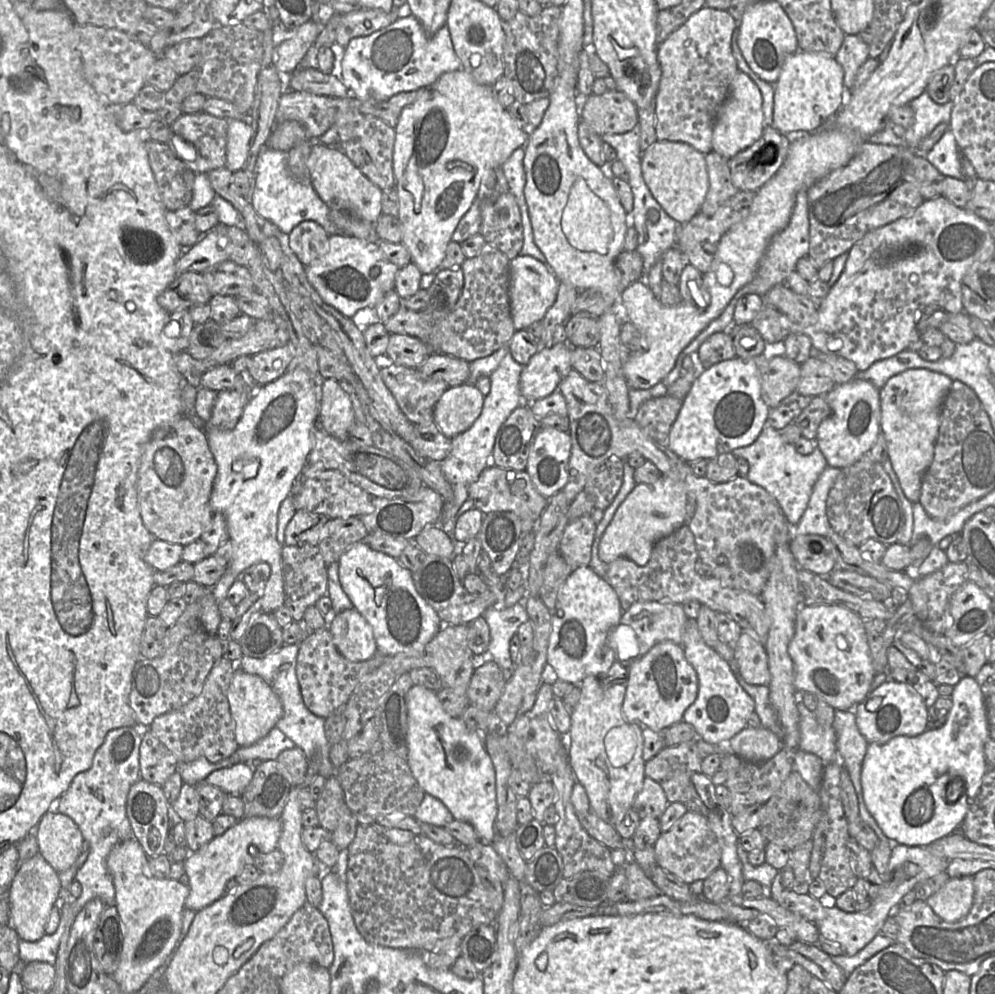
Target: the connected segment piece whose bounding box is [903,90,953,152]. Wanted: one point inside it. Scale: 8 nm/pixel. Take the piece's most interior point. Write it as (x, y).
(928, 114)

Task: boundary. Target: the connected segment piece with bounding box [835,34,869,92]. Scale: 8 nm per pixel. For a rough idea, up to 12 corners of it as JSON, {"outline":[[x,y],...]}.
{"outline":[[845,34],[835,59],[844,70],[845,89],[854,89],[869,45]]}

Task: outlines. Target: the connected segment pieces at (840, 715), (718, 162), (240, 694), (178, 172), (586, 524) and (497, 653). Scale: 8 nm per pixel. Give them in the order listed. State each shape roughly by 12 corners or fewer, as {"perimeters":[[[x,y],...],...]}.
{"perimeters":[[[835,710],[839,760],[857,795],[861,818],[880,841],[885,836],[868,811],[861,771],[869,742],[858,729],[852,710]],[[705,154],[709,188],[700,209],[713,215],[739,191],[728,160]],[[235,663],[228,701],[239,747],[282,717],[277,694]],[[166,143],[145,148],[165,208],[186,207],[195,173]],[[568,522],[558,551],[572,570],[589,566],[596,524]],[[488,607],[488,658],[502,669],[505,681],[515,666],[510,640],[529,620],[525,608]]]}

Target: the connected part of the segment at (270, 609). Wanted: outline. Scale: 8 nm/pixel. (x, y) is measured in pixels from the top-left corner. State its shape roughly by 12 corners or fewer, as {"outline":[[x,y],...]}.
{"outline":[[296,363],[233,429],[205,431],[232,558],[199,620],[258,562],[262,613],[284,605],[278,512],[307,464],[321,385]]}

